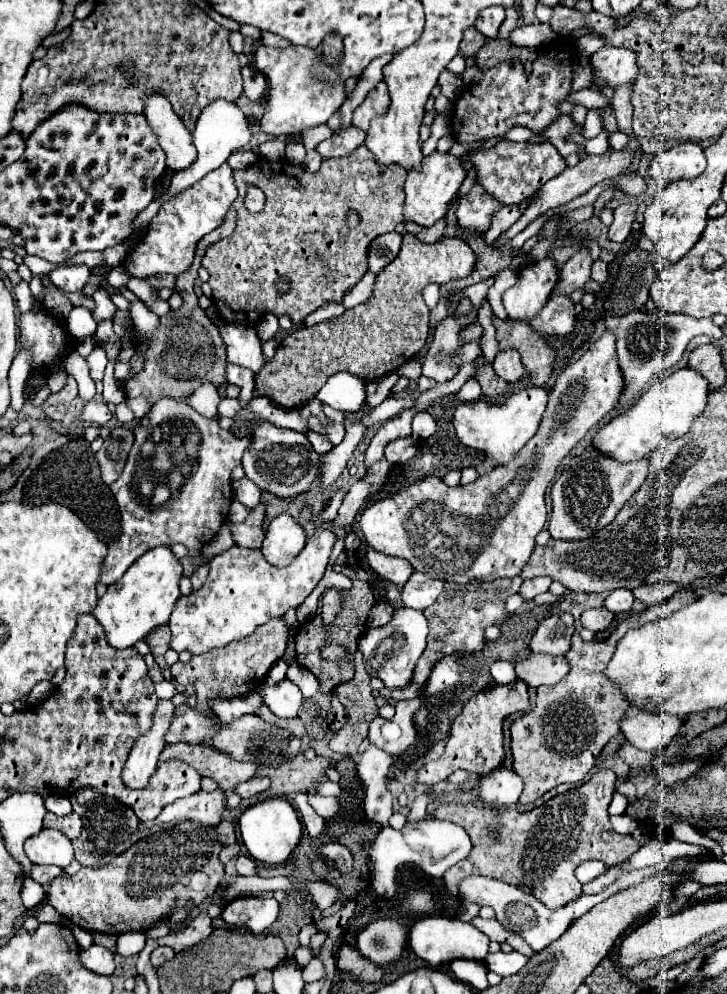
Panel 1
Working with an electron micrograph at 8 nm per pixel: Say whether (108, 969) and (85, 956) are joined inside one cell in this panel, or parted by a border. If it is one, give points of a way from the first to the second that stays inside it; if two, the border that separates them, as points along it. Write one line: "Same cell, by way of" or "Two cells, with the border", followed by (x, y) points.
Same cell, by way of (97, 961)

